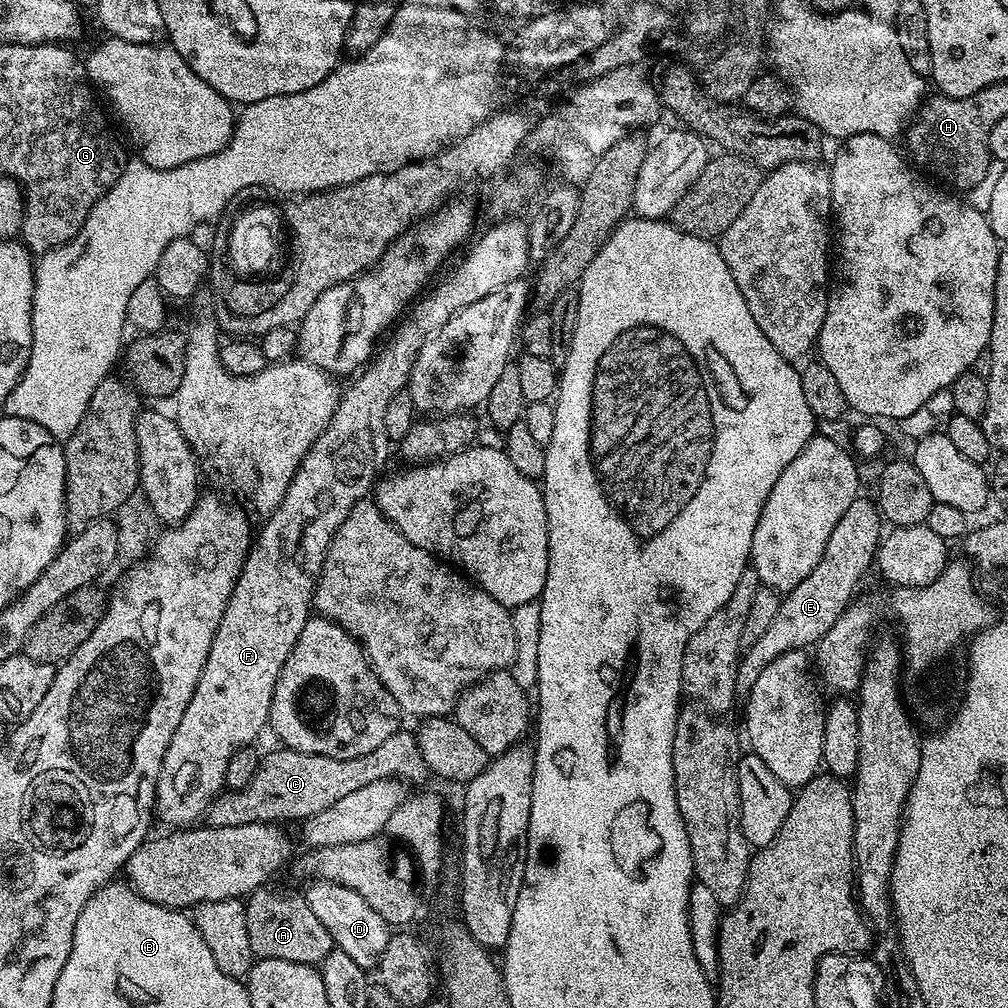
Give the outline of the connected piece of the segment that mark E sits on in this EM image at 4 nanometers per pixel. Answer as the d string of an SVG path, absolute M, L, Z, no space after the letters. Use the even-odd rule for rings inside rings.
M857 498L850 502L846 514L838 518L838 526L830 534L830 542L826 542L826 550L822 550L822 558L798 586L783 593L778 614L770 627L762 633L762 638L754 642L754 646L743 649L738 670L736 671L736 695L747 698L754 682L758 682L758 674L766 670L770 662L774 662L786 652L807 649L820 643L820 639L842 618L842 614L853 603L857 595L856 586L864 576L864 571L873 565L876 549L880 547L882 517L875 499ZM809 644L809 646L807 645Z

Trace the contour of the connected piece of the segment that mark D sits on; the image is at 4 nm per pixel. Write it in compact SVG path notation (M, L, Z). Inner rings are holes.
M312 880L309 885L308 892L306 891L308 905L310 910L314 910L322 926L330 930L333 945L350 954L350 958L354 958L358 966L366 970L375 969L382 958L382 950L386 950L390 935L390 925L384 921L382 914L378 914L378 910L374 910L374 906L370 906L370 902L366 902L366 898L358 894L358 890L350 890L350 886L329 880Z

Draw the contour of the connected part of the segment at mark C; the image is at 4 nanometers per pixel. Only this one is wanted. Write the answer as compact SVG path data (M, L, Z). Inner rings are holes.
M407 730L390 734L390 738L382 742L382 746L377 746L375 750L370 750L370 754L358 758L311 756L286 747L281 747L279 751L261 759L247 788L221 791L206 813L207 823L211 827L274 824L285 822L284 820L303 822L326 810L326 806L334 806L334 802L346 798L346 794L361 786L370 786L370 782L403 778L412 785L420 784L430 776L415 735Z

